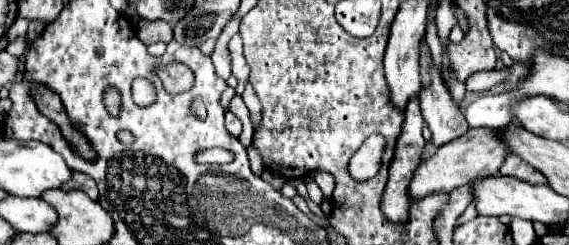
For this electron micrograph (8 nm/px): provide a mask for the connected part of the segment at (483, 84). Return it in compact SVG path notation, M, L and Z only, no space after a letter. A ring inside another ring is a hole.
M507 68L489 72L477 72L477 74L473 74L473 78L469 78L469 82L465 82L465 86L467 86L469 92L485 92L485 90L493 88L495 84L503 82L505 76L507 76Z

